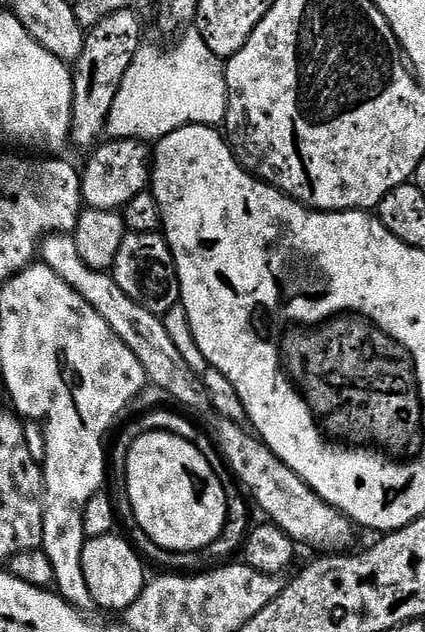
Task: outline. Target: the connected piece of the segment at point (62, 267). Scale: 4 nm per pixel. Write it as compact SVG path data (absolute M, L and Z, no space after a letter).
M53 234L47 237L42 244L42 263L50 270L54 270L54 274L58 274L58 278L62 278L62 282L70 285L79 296L86 298L86 302L94 306L97 314L108 323L110 330L114 330L114 334L118 334L118 338L122 338L122 342L130 346L134 358L142 362L142 370L147 374L151 387L161 388L166 395L181 400L188 408L205 407L206 397L202 391L201 381L174 346L163 319L138 306L138 302L129 298L108 272L99 272L86 266L86 262L78 258L76 241L71 235Z

